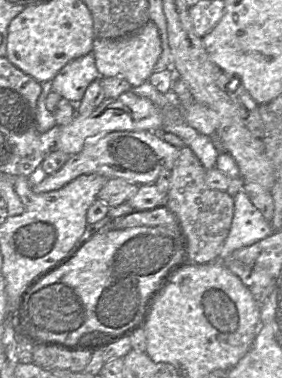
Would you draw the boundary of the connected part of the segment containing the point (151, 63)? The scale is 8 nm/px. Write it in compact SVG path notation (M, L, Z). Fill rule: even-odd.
M149 21L142 28L127 36L115 39L95 38L92 54L101 78L120 76L132 87L149 80L162 53L161 37L157 25Z

